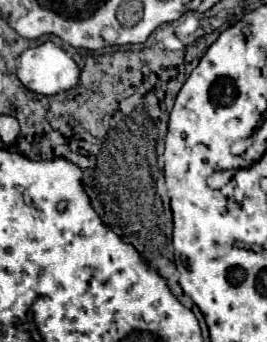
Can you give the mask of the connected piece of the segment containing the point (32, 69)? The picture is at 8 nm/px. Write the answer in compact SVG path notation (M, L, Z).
M54 42L22 52L16 74L28 90L44 96L74 88L80 76L76 62Z

